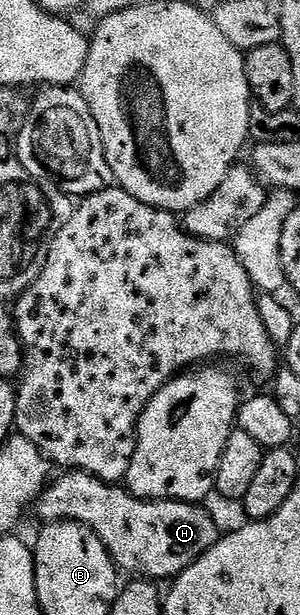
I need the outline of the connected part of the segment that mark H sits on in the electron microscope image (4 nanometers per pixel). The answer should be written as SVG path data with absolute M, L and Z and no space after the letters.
M75 470L64 474L61 480L53 479L49 483L36 501L34 512L37 512L44 522L83 524L100 539L102 546L106 546L106 550L112 555L113 564L121 573L129 572L132 578L147 578L152 582L168 582L181 576L195 560L208 553L222 535L222 529L216 525L215 518L199 503L182 500L140 500L133 496L127 487L108 484L96 476L89 476L87 472Z

